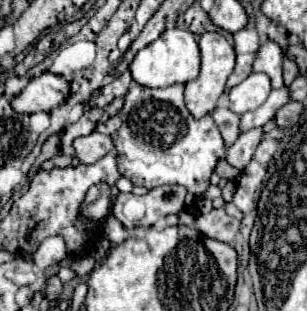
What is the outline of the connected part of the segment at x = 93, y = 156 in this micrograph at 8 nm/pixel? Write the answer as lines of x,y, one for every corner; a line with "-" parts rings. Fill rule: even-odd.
93,131
85,137
77,137
73,141
77,159
81,163
97,163
97,159
101,159
103,155
107,155
109,151
113,151
113,141
109,135
103,135
99,131

